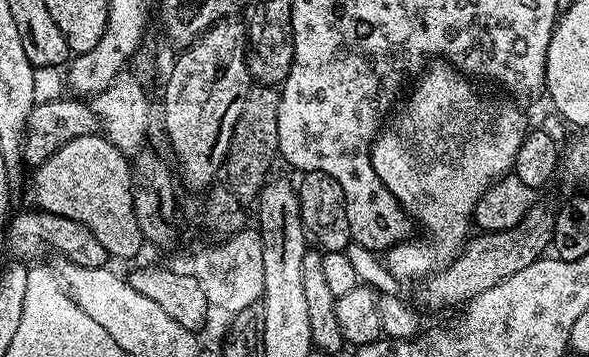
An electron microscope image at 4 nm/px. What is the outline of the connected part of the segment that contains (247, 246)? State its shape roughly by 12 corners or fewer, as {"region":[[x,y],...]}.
{"region":[[247,228],[194,254],[215,311],[257,307],[264,248]]}

